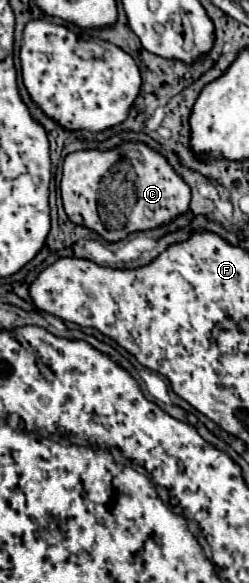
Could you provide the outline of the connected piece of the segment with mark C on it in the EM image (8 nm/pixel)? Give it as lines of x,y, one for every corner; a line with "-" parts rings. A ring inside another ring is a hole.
126,142
122,152
74,152
64,160
60,194
70,222
84,226
114,244
132,232
156,230
190,210
190,188
166,158
144,144

